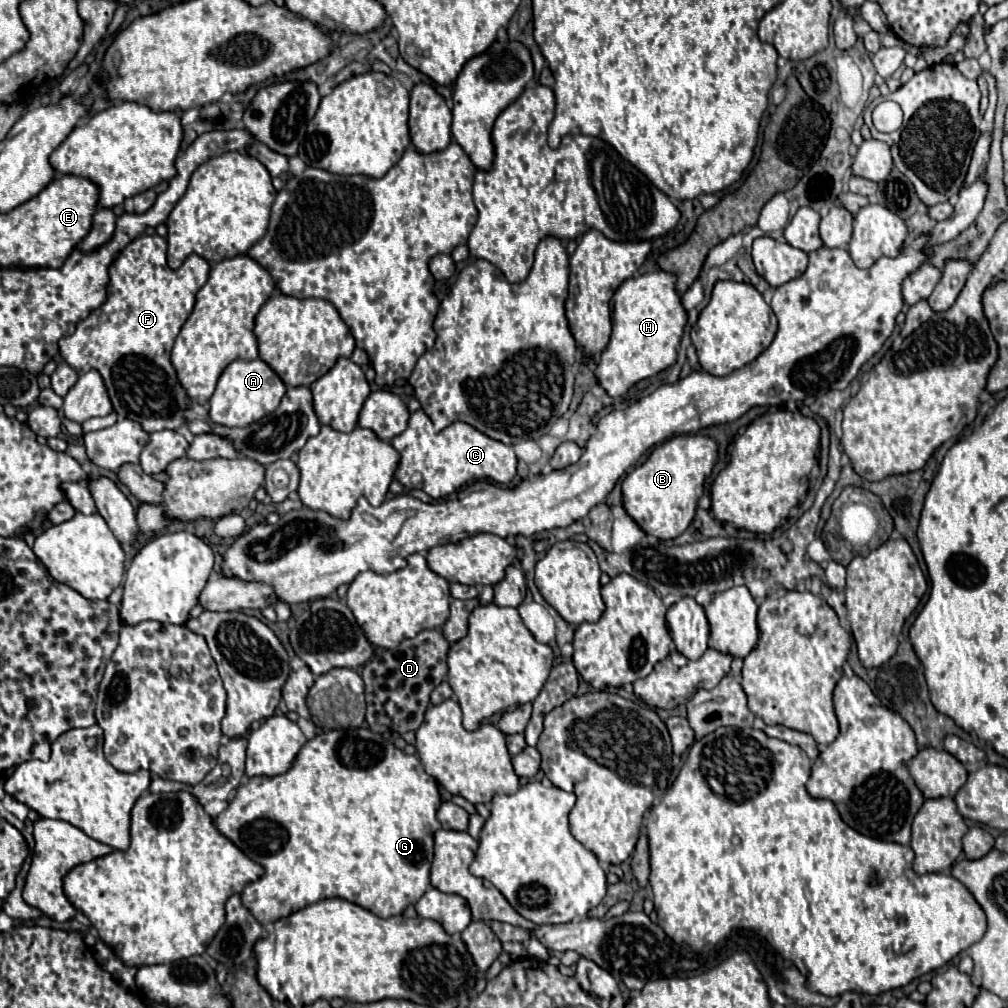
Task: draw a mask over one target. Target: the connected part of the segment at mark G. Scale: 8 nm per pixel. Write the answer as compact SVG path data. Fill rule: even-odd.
M360 726L360 728L350 728L350 730L330 730L324 734L314 736L304 744L300 754L296 756L292 768L286 774L280 776L256 776L250 778L248 784L240 784L236 790L236 796L228 802L228 808L214 820L216 828L232 840L248 858L258 862L264 868L264 876L258 878L256 882L250 882L242 890L242 904L260 920L260 922L276 922L278 918L284 918L308 904L314 904L324 898L344 898L348 902L354 902L372 914L380 918L390 918L396 914L402 914L408 904L416 904L418 898L430 888L430 864L434 856L434 832L440 828L440 822L436 818L436 810L440 808L442 798L440 790L434 778L430 778L420 760L412 754L406 754L404 750L398 750L392 742L384 740L380 734L374 734L370 728Z

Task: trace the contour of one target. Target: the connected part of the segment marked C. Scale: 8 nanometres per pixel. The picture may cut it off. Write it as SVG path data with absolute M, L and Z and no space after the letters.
M422 410L410 416L408 428L392 438L392 446L400 452L396 480L402 482L406 488L424 490L434 500L448 498L450 494L472 482L490 478L496 484L510 484L516 476L518 458L512 446L488 438L466 422L454 422L446 430L434 432L430 418L426 418Z

